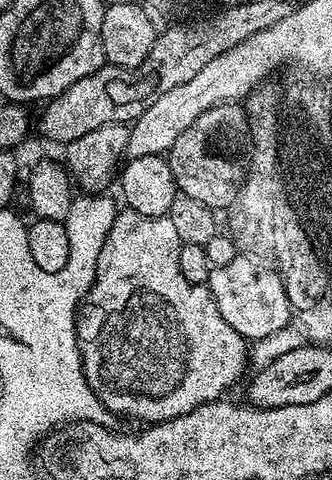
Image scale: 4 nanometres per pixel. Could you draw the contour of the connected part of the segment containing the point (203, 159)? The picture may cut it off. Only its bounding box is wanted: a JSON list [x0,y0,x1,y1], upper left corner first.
[166,102,247,209]

